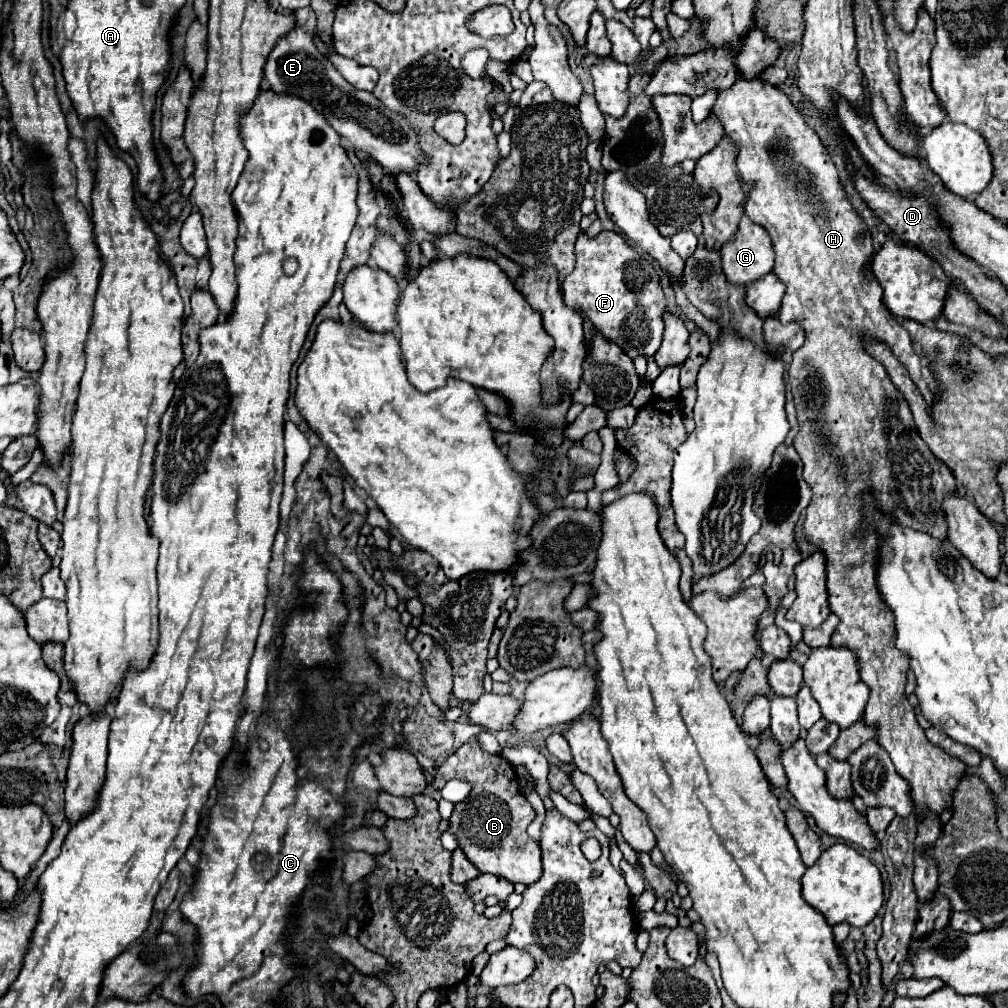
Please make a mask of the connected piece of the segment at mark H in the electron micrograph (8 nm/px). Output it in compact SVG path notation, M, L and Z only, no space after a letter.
M759 76L753 80L737 78L731 88L719 90L713 114L725 126L725 134L739 146L737 168L741 178L745 182L753 182L749 200L745 204L745 214L755 224L767 228L773 240L775 274L787 286L779 320L783 324L797 320L805 328L805 344L793 352L787 382L793 392L799 422L799 434L795 436L793 444L803 460L805 482L813 490L813 500L805 512L803 532L827 556L829 606L831 612L839 616L839 626L831 636L831 644L847 646L857 654L861 678L869 686L869 702L863 718L867 724L877 724L877 742L889 752L897 772L909 782L917 816L923 806L935 814L941 814L943 810L951 808L953 790L965 776L967 766L927 740L925 730L919 726L913 706L905 696L909 656L897 650L893 612L877 592L879 532L873 524L865 526L861 496L869 492L877 508L881 508L881 514L891 516L891 520L901 526L913 526L913 530L921 530L945 542L947 520L943 500L957 494L957 482L951 470L939 458L935 458L935 454L921 440L905 398L899 394L897 400L897 388L891 384L883 364L865 352L863 340L857 336L869 336L887 344L893 356L907 366L911 380L919 386L919 392L927 396L927 386L921 378L921 360L913 352L907 330L885 308L877 280L865 274L865 262L873 254L873 240L867 224L847 200L831 154L819 136L805 124L791 100L779 88L769 86Z

